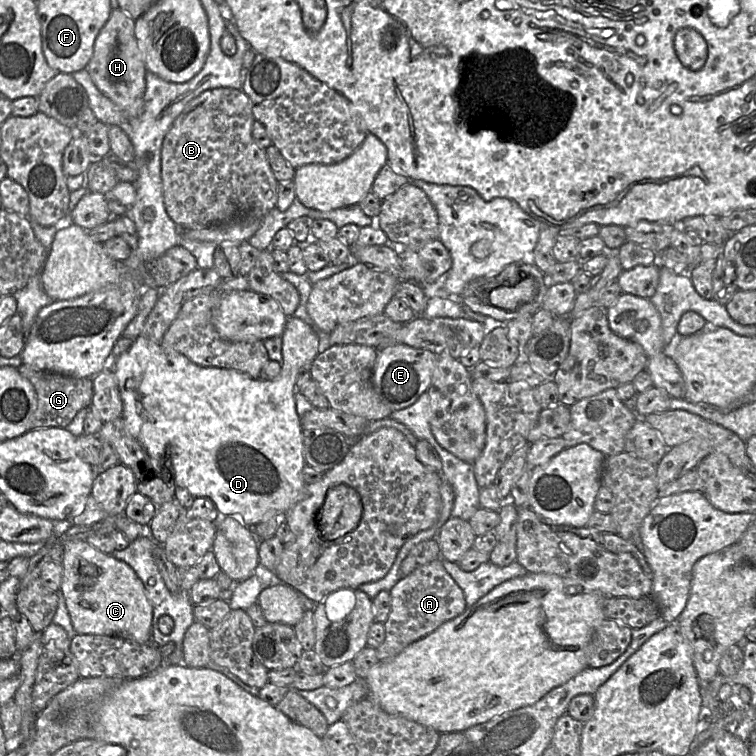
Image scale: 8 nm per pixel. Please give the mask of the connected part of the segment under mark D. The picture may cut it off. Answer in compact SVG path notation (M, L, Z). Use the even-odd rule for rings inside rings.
M294 315L287 318L284 331L280 336L282 339L282 364L280 374L273 380L263 381L236 371L234 369L219 367L199 366L187 357L172 349L166 349L161 344L155 343L146 337L139 335L131 347L122 353L115 361L112 368L118 384L120 397L123 403L121 417L129 434L137 440L148 454L151 468L155 473L161 473L162 465L169 469L173 476L176 487L185 488L194 498L207 497L211 499L219 514L232 516L240 519L247 527L254 528L262 521L268 520L277 514L286 514L297 502L305 497L306 484L302 478L302 470L306 466L303 457L303 437L300 417L296 411L295 404L295 381L299 370L309 366L318 355L319 339L315 329Z

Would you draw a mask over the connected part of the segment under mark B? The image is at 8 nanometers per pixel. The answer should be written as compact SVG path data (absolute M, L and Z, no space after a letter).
M209 89L193 98L166 133L161 152L162 194L169 217L179 228L200 229L244 216L264 217L276 207L276 180L265 150L252 137L252 103L241 89Z

